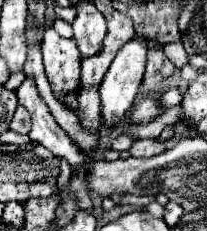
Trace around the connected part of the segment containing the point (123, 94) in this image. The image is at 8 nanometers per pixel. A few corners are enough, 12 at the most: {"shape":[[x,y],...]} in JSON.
{"shape":[[147,46],[117,52],[99,88],[105,126],[117,126],[141,86]]}

